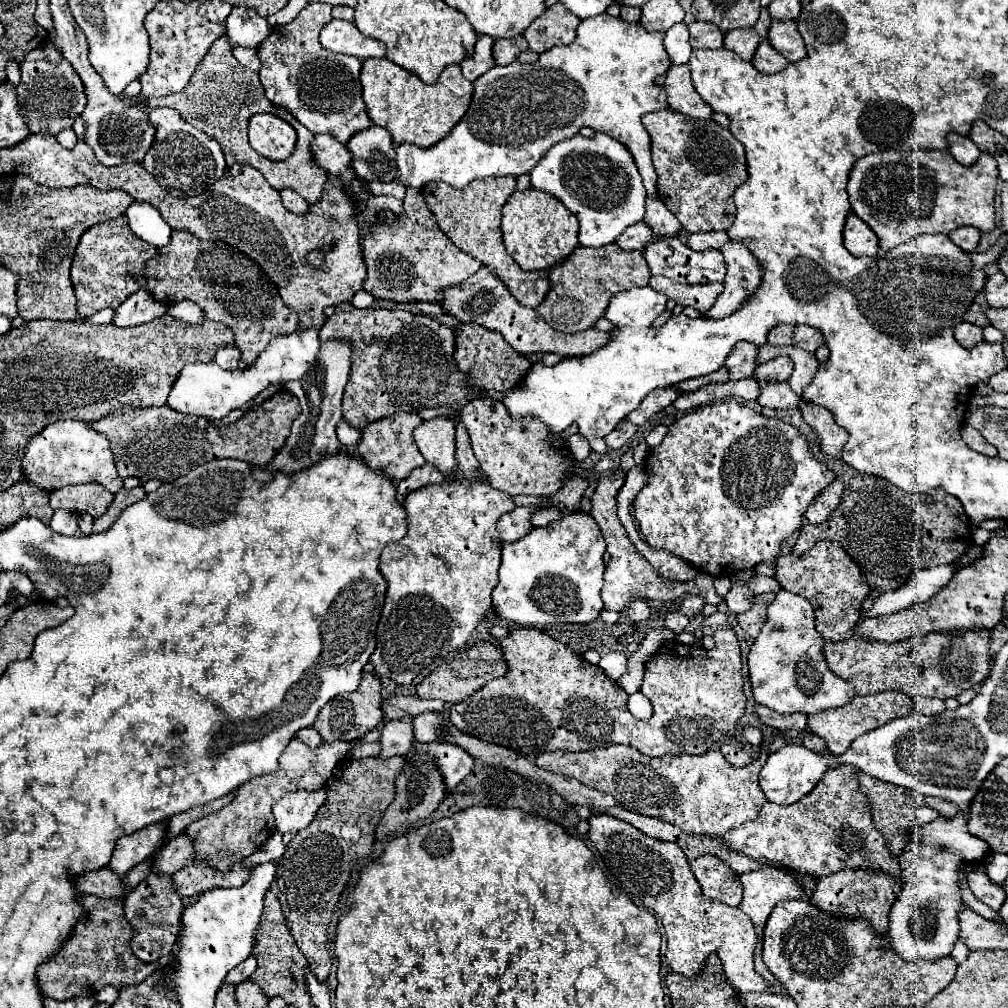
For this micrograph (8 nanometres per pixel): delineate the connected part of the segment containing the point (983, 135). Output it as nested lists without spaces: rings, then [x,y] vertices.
[[[974,121],[968,135],[982,153],[996,153],[996,131],[990,129],[984,121]]]

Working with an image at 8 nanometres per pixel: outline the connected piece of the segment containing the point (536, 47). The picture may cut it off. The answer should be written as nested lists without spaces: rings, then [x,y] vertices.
[[[556,3],[538,17],[528,31],[524,31],[524,39],[530,49],[536,53],[544,53],[556,45],[570,45],[576,37],[576,27],[580,19],[570,13],[562,3]]]

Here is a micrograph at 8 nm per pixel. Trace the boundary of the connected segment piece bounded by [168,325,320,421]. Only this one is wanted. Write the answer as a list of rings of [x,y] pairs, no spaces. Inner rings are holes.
[[[300,327],[294,333],[274,337],[264,353],[258,355],[256,363],[246,367],[244,371],[234,369],[226,371],[220,369],[214,361],[210,363],[190,363],[184,365],[184,377],[178,377],[170,395],[168,405],[186,415],[202,415],[212,421],[216,421],[216,413],[230,413],[234,411],[234,403],[246,403],[246,399],[254,399],[260,391],[268,387],[268,383],[276,381],[294,381],[298,377],[304,377],[308,369],[312,369],[316,361],[316,353],[320,349],[318,339],[320,329],[318,327]]]

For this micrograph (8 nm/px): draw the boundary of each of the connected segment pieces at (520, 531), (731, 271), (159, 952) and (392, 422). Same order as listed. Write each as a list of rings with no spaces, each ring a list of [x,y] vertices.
[[[518,507],[512,513],[506,513],[498,519],[498,533],[502,541],[516,541],[524,537],[532,525],[530,525],[530,513],[538,507]]]
[[[728,241],[720,251],[726,259],[728,273],[724,279],[722,295],[706,311],[706,317],[710,319],[722,319],[734,313],[742,305],[742,301],[760,285],[760,265],[746,249],[746,245],[742,245],[740,241]]]
[[[150,873],[124,901],[124,911],[134,927],[134,937],[132,937],[132,951],[138,959],[144,963],[154,963],[160,957],[166,957],[174,951],[174,943],[178,939],[180,931],[180,917],[184,911],[182,899],[176,895],[176,889],[172,885],[170,875],[156,875]]]
[[[396,413],[392,417],[370,423],[362,431],[362,441],[358,443],[358,455],[372,467],[382,469],[392,481],[402,481],[410,475],[412,469],[424,465],[424,457],[418,451],[414,437],[410,435],[410,417],[418,417],[416,413]]]

